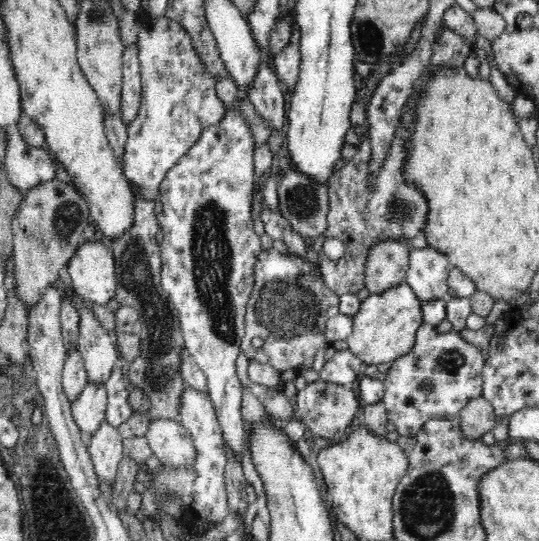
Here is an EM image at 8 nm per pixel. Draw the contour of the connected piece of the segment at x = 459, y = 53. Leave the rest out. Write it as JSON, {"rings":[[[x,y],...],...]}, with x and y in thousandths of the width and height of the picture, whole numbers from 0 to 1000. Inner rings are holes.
{"rings":[[[826,52],[803,83],[801,124],[831,120],[835,128],[859,128],[876,91],[876,79],[868,72],[850,65],[846,57]]]}

